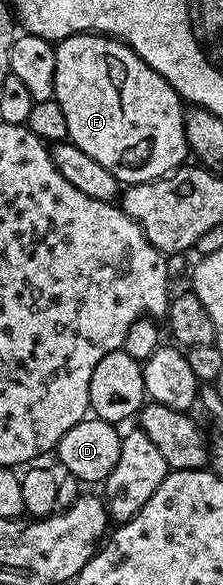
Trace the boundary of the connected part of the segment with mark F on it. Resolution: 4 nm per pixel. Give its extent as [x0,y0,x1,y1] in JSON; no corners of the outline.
[54,32,187,186]

